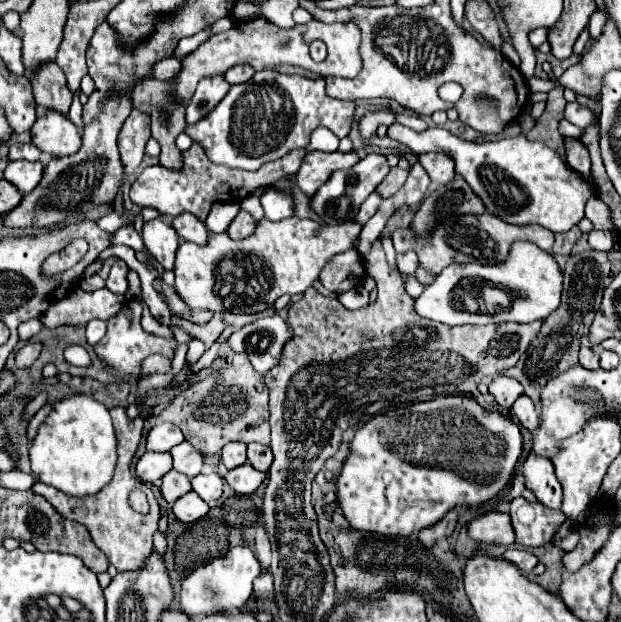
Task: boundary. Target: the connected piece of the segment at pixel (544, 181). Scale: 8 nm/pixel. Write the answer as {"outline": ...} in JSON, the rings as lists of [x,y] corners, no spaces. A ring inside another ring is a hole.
{"outline":[[[393,124],[387,134],[413,150],[417,156],[427,152],[443,152],[451,156],[457,164],[457,174],[461,174],[473,192],[483,200],[487,212],[499,216],[507,224],[539,224],[551,232],[567,232],[585,218],[585,202],[593,196],[589,182],[577,180],[555,150],[541,142],[529,142],[523,134],[485,144],[461,140],[445,128],[415,132],[407,126]],[[515,182],[519,192],[515,192]]]}

